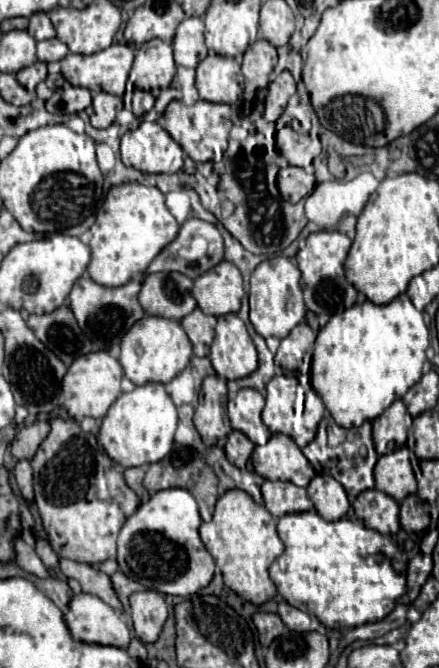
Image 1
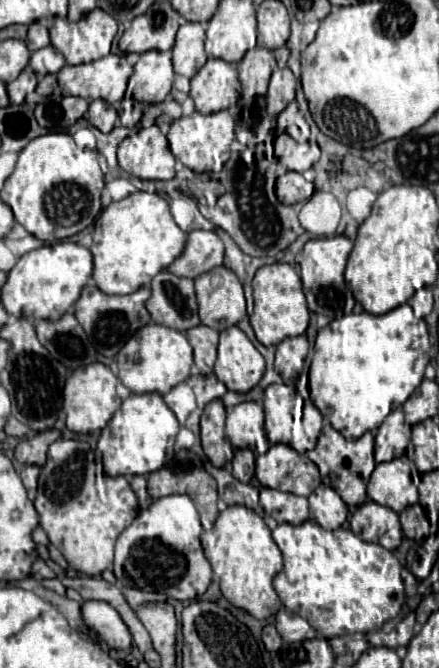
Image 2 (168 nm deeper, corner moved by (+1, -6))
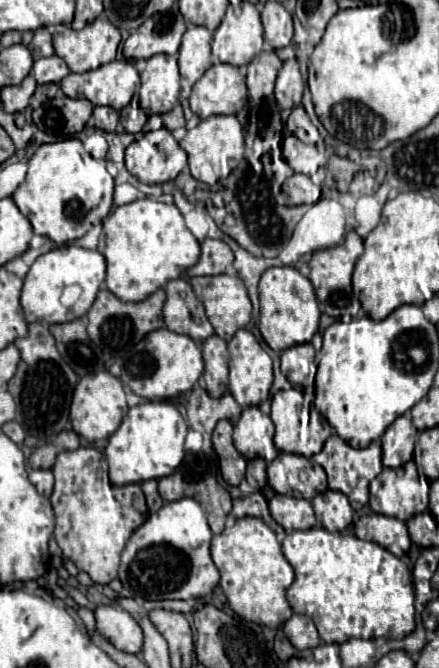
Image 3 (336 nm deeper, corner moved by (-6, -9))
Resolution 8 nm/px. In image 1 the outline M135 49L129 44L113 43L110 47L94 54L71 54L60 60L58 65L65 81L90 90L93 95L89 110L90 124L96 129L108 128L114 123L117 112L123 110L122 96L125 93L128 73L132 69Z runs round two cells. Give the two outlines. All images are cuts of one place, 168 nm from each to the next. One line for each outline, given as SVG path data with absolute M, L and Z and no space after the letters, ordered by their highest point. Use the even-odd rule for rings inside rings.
M113 43L110 47L94 54L71 54L60 60L58 65L65 81L74 85L81 86L90 90L92 95L100 92L108 92L122 97L125 93L126 80L128 73L132 69L132 62L135 58L135 49L129 44Z
M108 92L93 95L89 110L90 124L96 129L107 129L115 122L117 112L120 110L123 110L122 97Z

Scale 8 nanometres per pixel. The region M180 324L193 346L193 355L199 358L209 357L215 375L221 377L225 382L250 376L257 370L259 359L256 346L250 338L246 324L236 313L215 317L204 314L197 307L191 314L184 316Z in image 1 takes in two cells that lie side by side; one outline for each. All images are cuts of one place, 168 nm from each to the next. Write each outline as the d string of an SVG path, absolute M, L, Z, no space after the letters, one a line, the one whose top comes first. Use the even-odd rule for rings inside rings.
M197 307L191 314L184 316L180 324L193 346L193 355L199 358L209 357L210 347L214 341L217 317L204 314Z
M236 313L217 317L209 360L225 382L253 374L259 365L256 346L246 324Z

